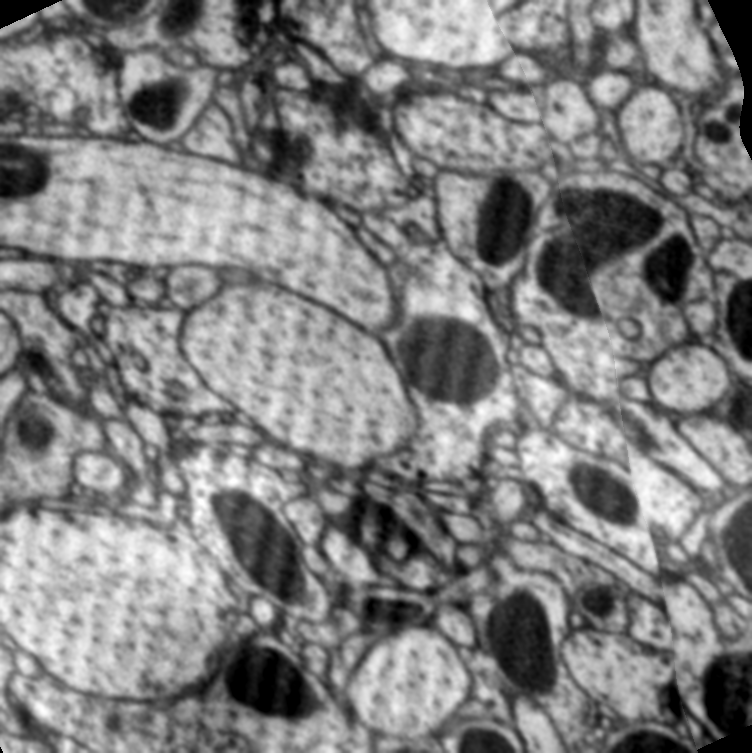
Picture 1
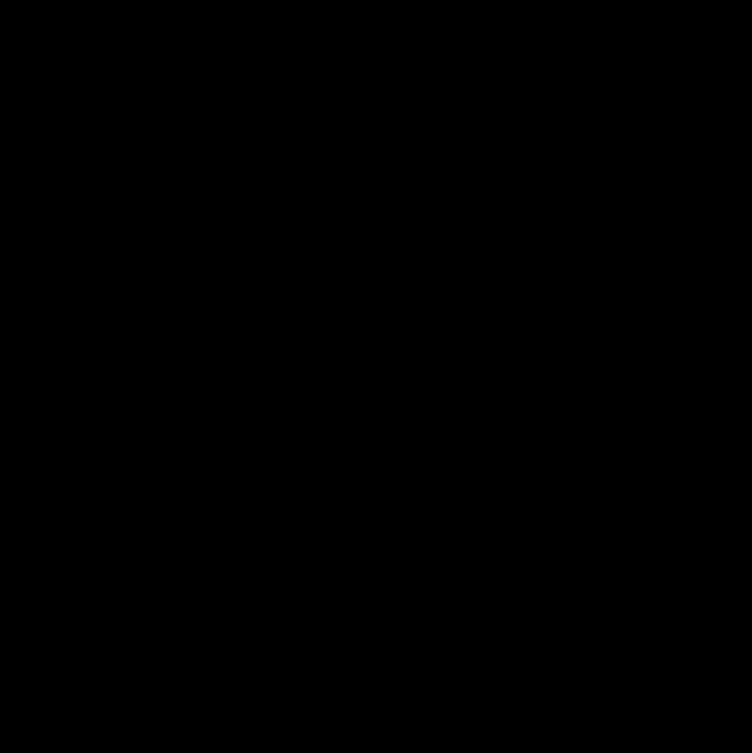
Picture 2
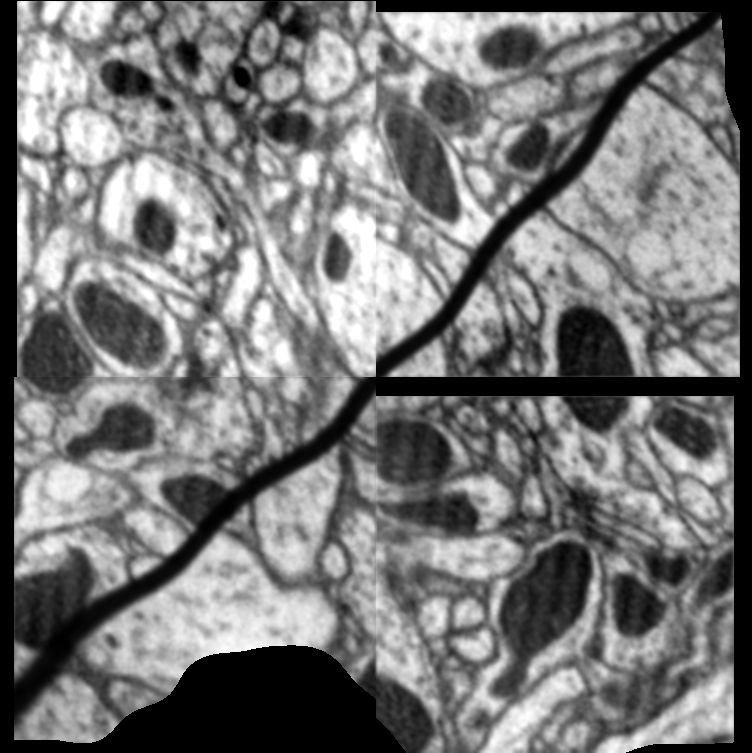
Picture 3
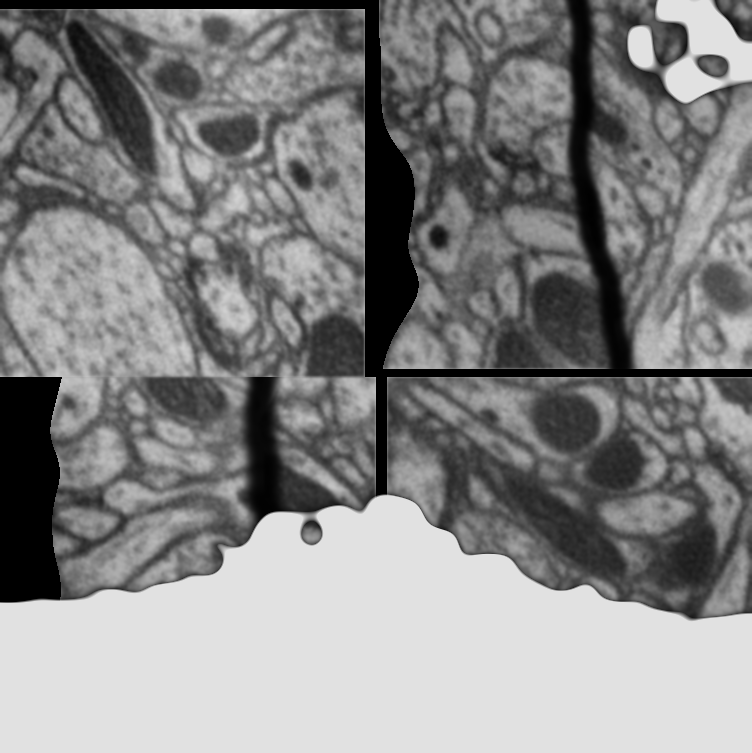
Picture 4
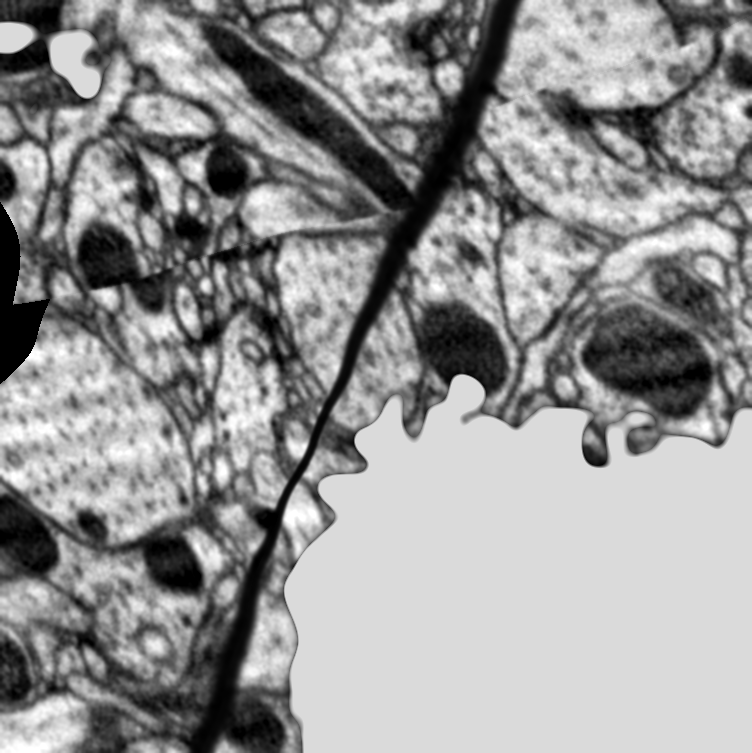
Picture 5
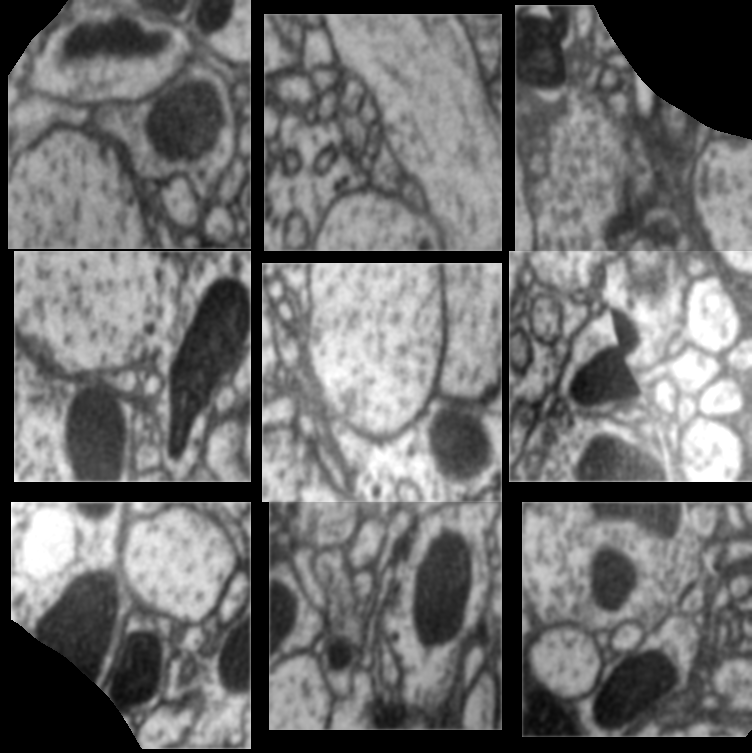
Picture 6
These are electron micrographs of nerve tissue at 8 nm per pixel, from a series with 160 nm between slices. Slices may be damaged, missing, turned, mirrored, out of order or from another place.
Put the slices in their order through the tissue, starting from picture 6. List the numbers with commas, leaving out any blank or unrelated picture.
6, 1, 5, 4, 3

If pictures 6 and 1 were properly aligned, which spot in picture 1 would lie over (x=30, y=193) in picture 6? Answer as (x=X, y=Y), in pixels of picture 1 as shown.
(x=22, y=596)

